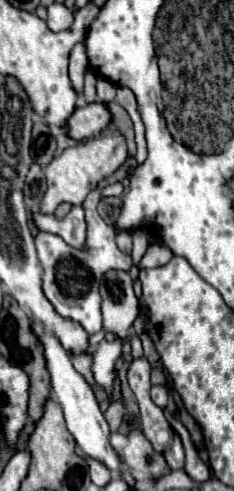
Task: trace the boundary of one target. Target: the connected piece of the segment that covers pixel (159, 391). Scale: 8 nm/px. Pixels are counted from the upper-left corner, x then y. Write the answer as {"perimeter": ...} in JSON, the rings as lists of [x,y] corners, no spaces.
{"perimeter":[[[154,385],[152,387],[152,391],[150,391],[150,395],[152,395],[152,401],[160,407],[160,409],[164,409],[166,407],[166,403],[168,403],[168,389],[164,387],[164,385]]]}

